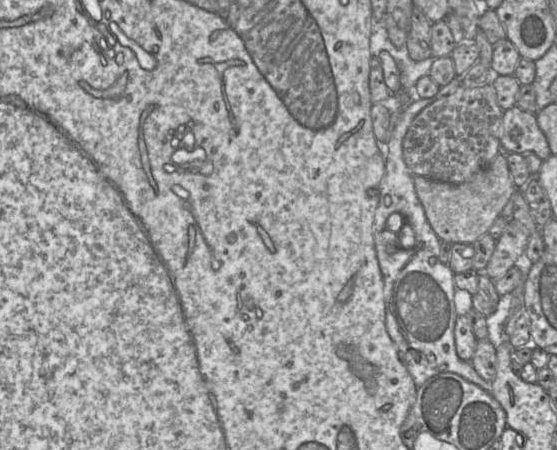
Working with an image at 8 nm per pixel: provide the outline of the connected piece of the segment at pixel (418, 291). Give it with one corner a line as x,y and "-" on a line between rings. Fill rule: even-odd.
456,75
433,97
417,98
405,108
390,132
385,147
385,174
381,181
380,201
373,223
373,241
383,280
386,329
416,389
434,375
452,372
491,394
491,382
480,377
469,361
457,355
454,336
458,317
454,302
455,273
440,260
441,240
430,225
417,196
415,175
403,159
403,139
417,114
436,100
454,93
461,85
-
404,223
410,224
415,232
415,245
411,249
399,249
400,231

